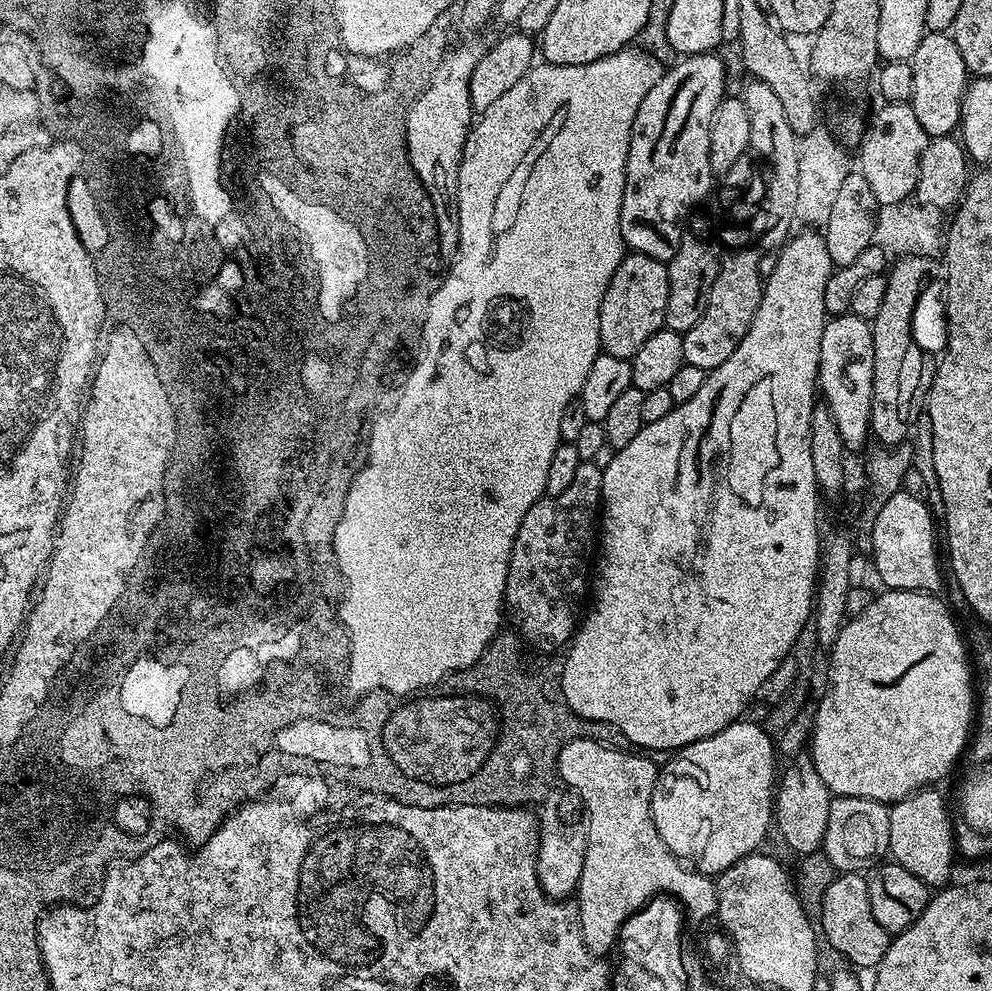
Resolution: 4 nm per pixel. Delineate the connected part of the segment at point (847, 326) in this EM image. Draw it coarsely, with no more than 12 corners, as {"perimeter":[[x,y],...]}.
{"perimeter":[[851,314],[822,330],[818,388],[845,449],[870,440],[874,342]]}

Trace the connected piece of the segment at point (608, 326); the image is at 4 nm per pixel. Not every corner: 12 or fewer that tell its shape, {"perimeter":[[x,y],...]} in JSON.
{"perimeter":[[629,251],[600,303],[600,347],[628,360],[664,328],[668,266]]}

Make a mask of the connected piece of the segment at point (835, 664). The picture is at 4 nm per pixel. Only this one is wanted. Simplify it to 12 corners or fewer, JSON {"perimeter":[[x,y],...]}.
{"perimeter":[[884,590],[830,649],[810,755],[836,796],[935,785],[974,728],[935,595]]}

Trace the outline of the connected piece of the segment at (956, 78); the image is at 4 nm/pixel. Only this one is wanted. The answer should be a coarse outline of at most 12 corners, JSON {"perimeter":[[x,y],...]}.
{"perimeter":[[948,32],[910,63],[910,103],[932,138],[960,127],[970,73]]}

